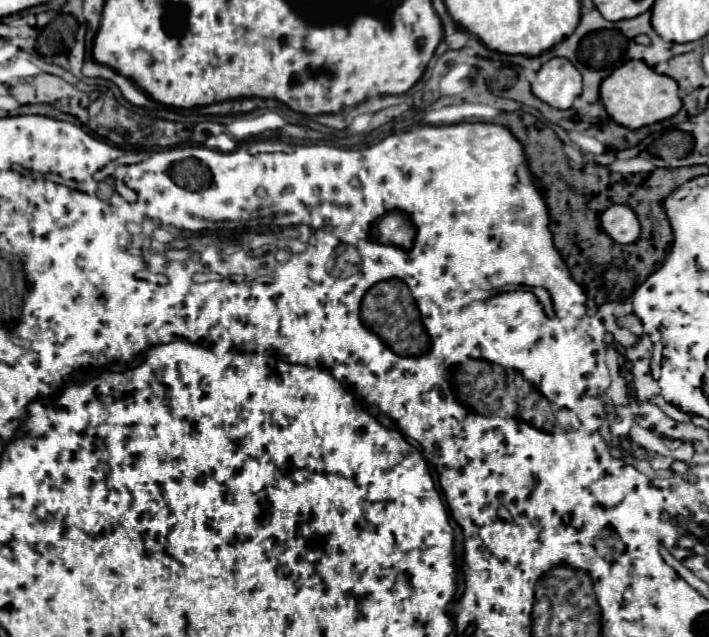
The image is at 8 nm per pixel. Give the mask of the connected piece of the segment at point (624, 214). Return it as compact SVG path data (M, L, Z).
M611 205L603 213L603 229L617 243L631 243L639 237L637 215L627 205Z

